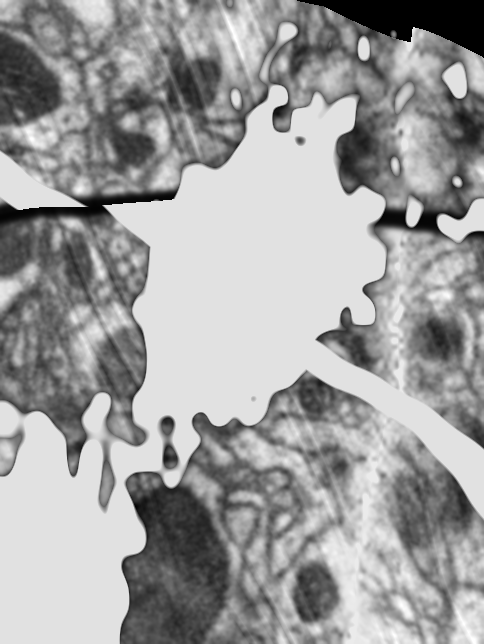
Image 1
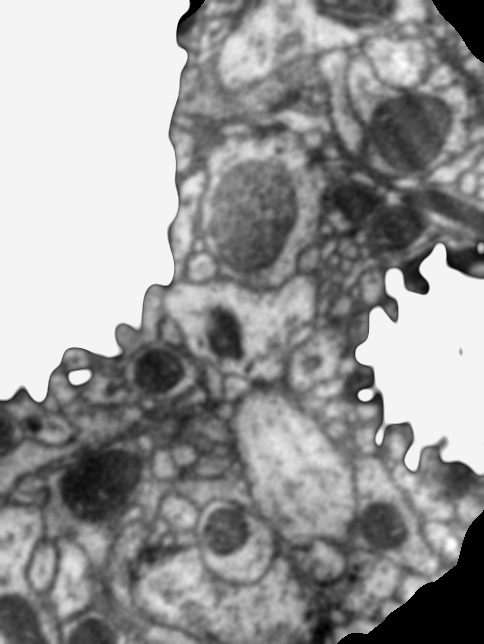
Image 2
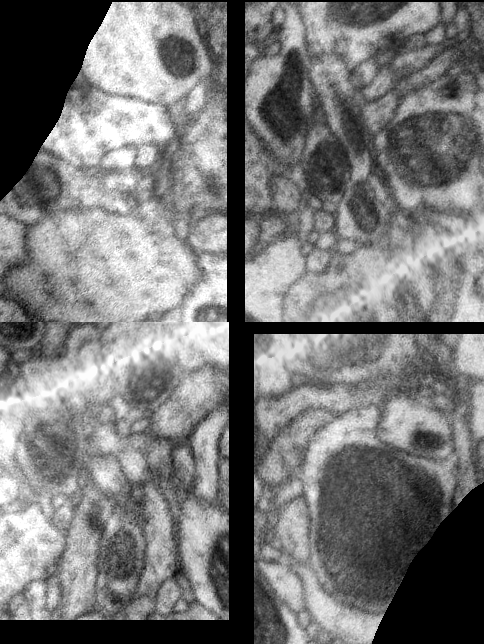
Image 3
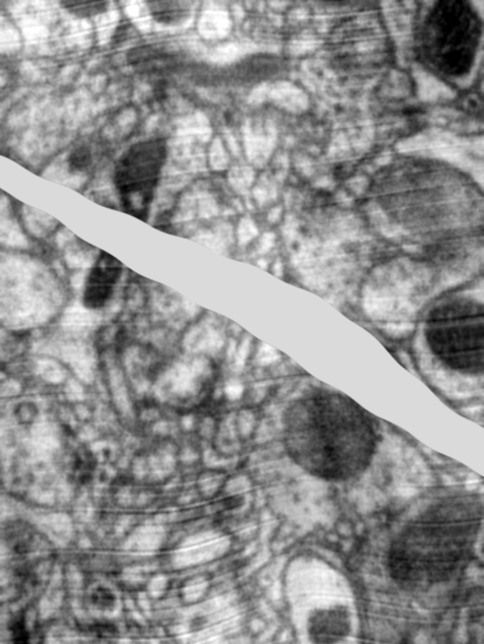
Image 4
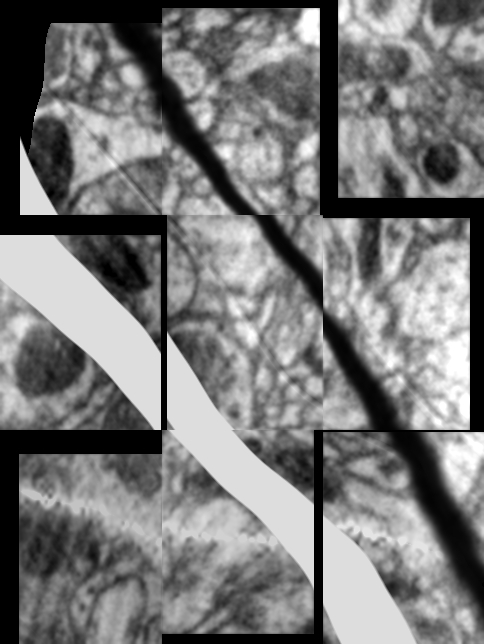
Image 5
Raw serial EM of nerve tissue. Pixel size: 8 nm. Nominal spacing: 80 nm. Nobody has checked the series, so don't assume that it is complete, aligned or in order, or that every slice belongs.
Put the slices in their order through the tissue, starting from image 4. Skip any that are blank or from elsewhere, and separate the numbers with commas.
4, 5, 2, 3, 1

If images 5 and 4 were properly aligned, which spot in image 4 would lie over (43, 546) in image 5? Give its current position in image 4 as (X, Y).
(413, 558)

